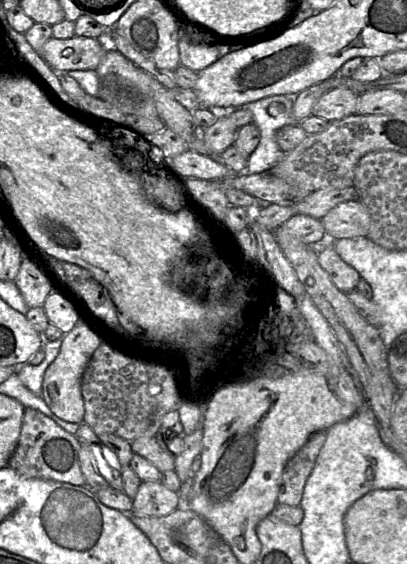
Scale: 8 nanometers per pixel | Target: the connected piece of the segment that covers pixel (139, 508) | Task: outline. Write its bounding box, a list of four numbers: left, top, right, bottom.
[132,482,180,517]

